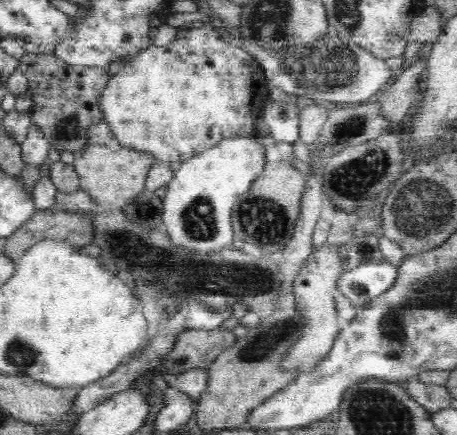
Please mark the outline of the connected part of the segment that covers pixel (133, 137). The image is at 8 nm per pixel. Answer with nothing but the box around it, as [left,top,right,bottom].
[99,24,262,163]

